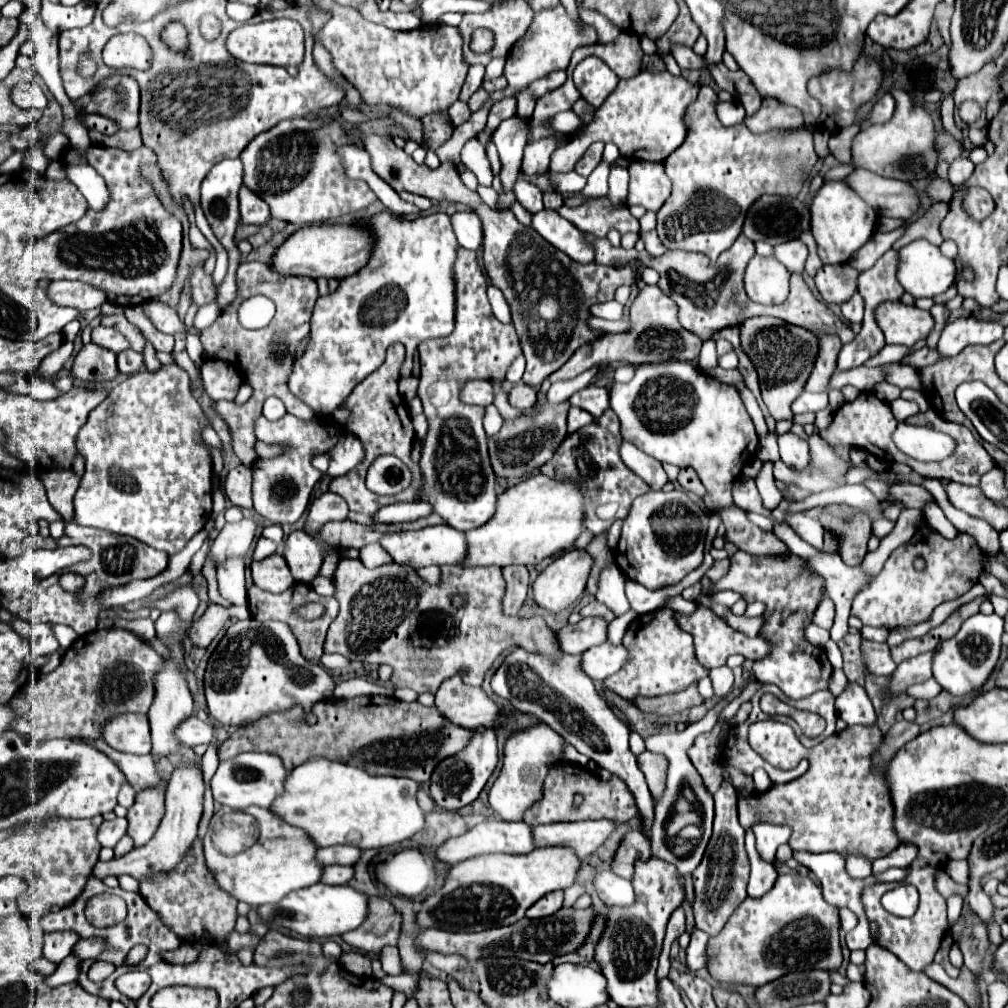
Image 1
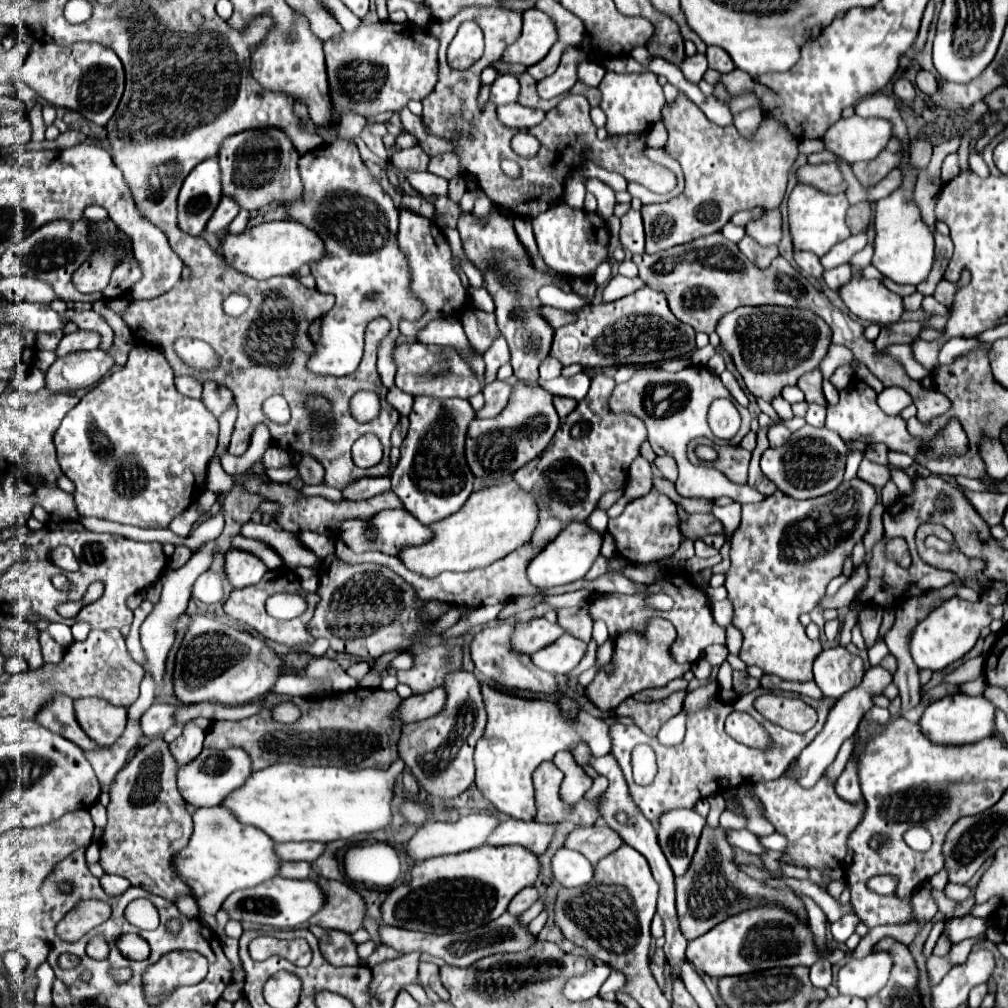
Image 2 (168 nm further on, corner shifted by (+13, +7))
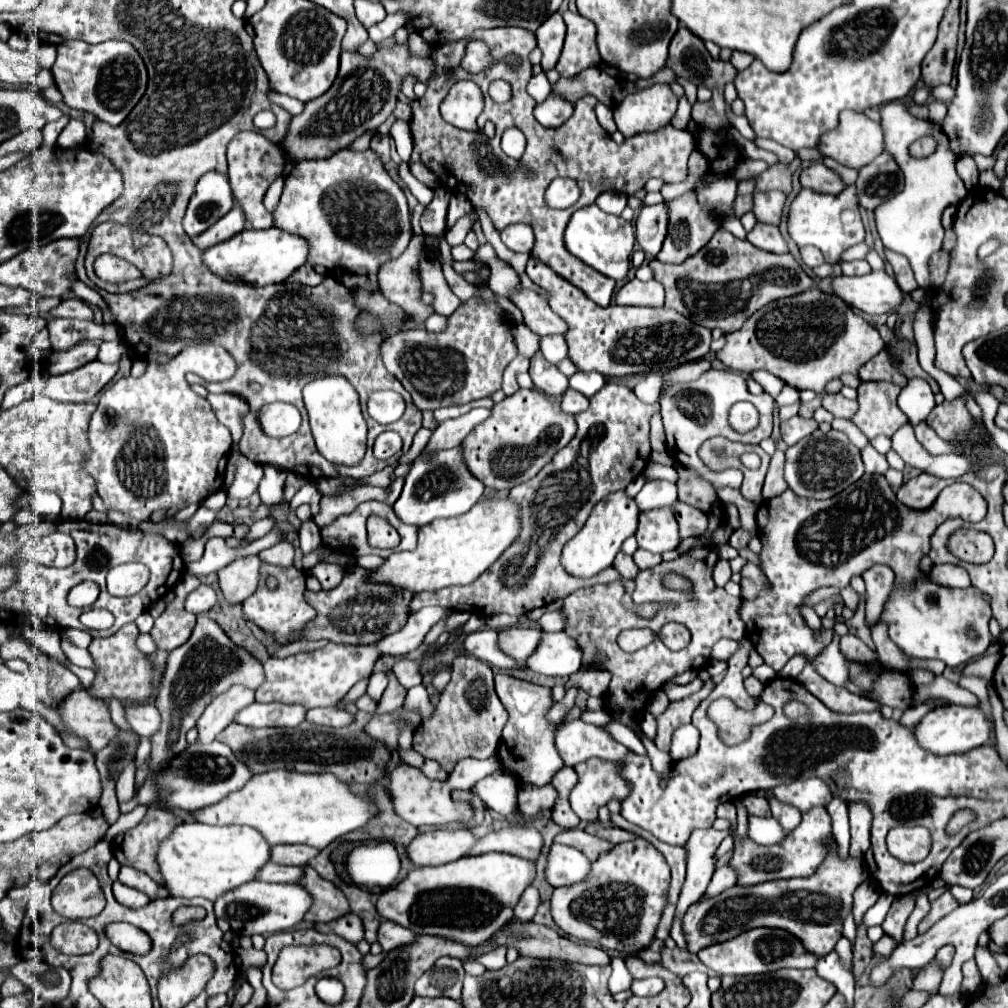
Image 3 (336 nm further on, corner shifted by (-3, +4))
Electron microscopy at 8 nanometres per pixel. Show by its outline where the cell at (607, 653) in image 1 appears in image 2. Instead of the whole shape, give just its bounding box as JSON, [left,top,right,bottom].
[532,635,588,675]

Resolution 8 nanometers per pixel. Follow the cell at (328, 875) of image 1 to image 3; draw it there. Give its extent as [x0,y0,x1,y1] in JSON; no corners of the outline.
[256,862,302,882]

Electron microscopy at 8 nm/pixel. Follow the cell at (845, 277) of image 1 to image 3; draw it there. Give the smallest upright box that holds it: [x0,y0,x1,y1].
[800,246,824,268]

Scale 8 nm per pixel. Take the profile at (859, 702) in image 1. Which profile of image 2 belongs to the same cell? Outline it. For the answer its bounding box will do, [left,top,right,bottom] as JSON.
[814,647,864,699]

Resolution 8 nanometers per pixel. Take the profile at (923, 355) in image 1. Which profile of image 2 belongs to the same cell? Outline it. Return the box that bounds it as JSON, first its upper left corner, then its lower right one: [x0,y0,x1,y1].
[938,337,982,365]

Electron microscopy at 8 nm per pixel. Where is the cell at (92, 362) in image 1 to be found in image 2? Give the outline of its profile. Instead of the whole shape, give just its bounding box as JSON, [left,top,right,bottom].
[46,351,114,391]

